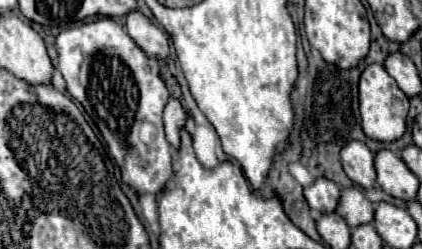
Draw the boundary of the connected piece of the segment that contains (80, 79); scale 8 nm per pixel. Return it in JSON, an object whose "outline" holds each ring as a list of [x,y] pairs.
{"outline":[[[98,18],[60,32],[56,36],[56,50],[58,50],[58,66],[66,80],[68,94],[76,98],[90,114],[90,118],[96,122],[98,130],[102,132],[108,144],[112,158],[120,166],[122,180],[128,186],[132,186],[136,192],[158,194],[174,172],[170,144],[164,136],[164,124],[162,124],[162,110],[170,92],[160,76],[158,60],[144,54],[144,50],[140,50],[140,46],[132,42],[130,34],[114,18]]]}

